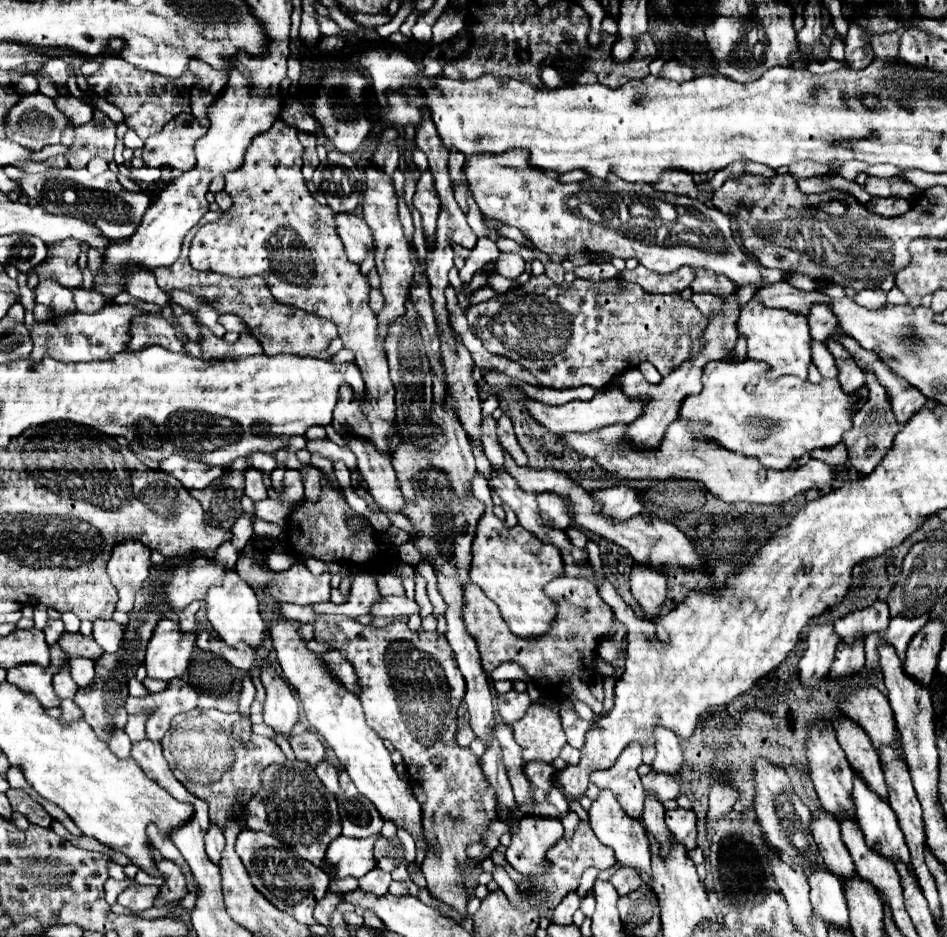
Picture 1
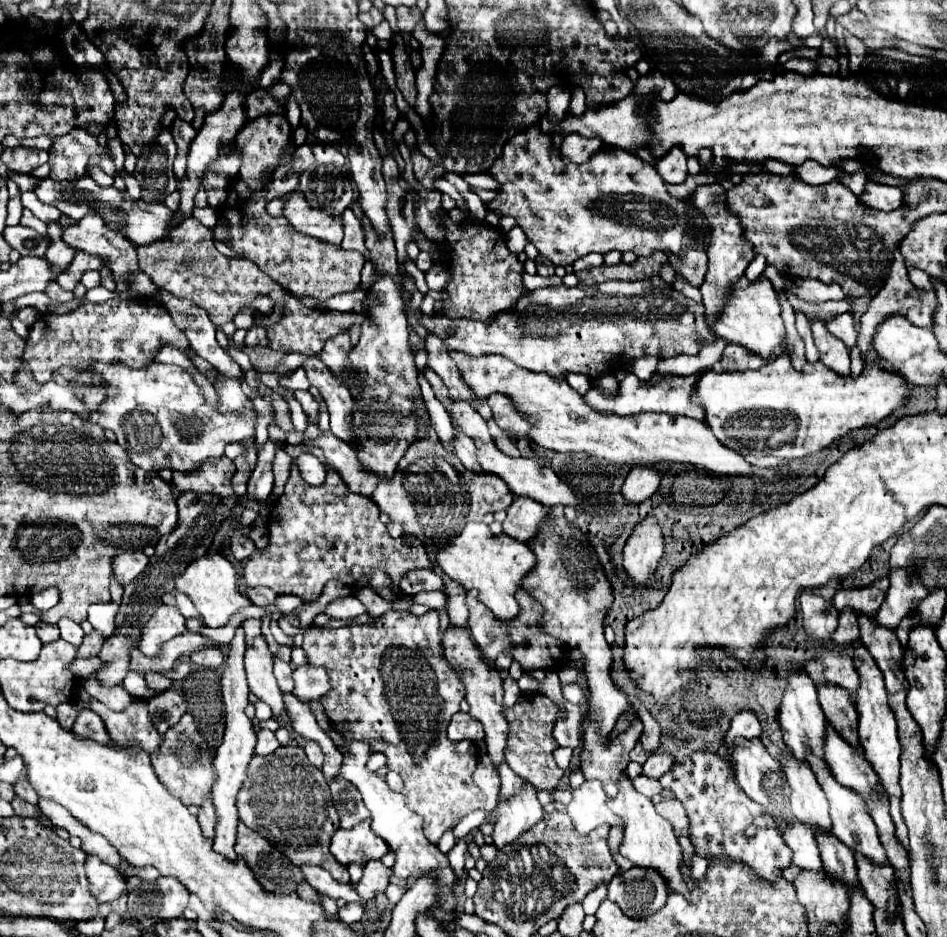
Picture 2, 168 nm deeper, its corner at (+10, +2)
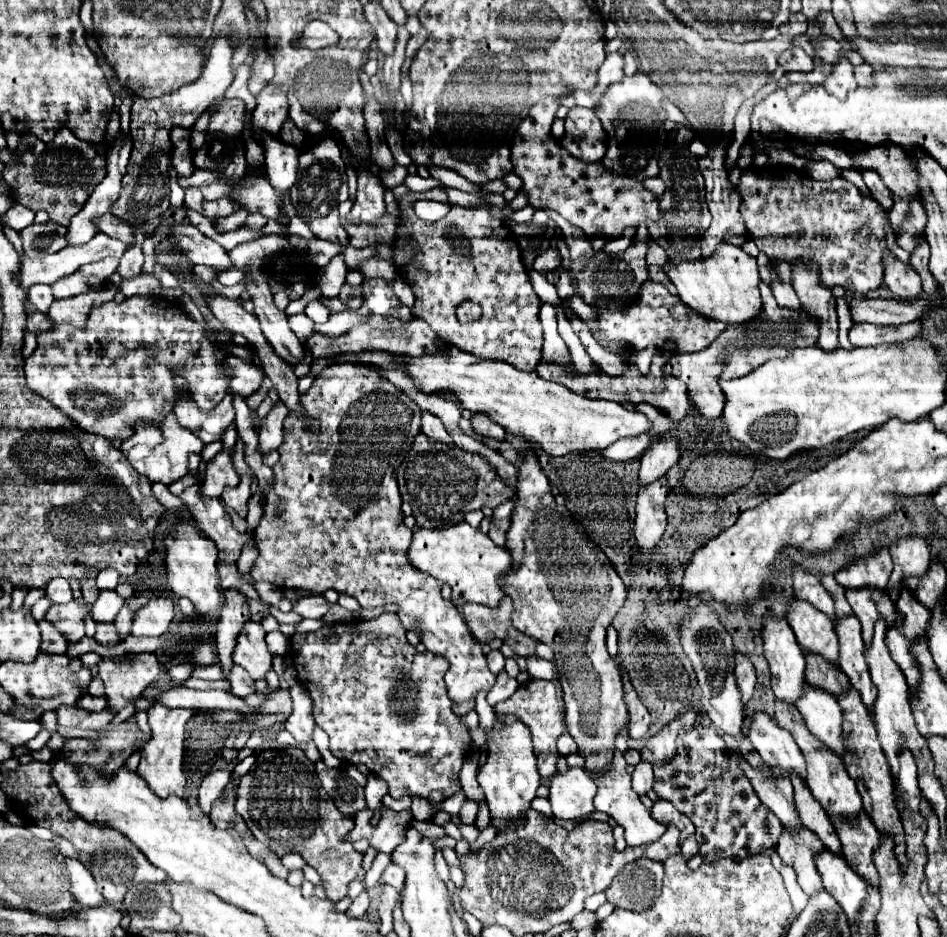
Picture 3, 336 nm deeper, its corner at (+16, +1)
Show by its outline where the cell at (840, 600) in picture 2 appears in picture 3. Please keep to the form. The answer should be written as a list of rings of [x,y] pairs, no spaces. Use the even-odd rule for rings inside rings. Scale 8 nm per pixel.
[[[880,549],[878,553],[856,559],[848,567],[836,573],[836,581],[846,589],[860,589],[860,587],[874,587],[884,589],[888,585],[888,577],[892,571],[892,559],[888,549]]]

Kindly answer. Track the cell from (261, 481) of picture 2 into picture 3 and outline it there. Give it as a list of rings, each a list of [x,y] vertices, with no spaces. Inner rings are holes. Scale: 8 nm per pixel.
[[[276,403],[274,409],[264,419],[262,429],[260,429],[260,445],[258,445],[258,451],[262,455],[280,447],[280,443],[282,443],[282,421],[286,415],[288,415],[288,409],[284,409],[284,403]]]

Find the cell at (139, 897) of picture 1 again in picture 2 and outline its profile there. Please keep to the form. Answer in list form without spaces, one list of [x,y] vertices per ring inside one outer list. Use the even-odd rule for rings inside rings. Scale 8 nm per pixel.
[[[88,856],[84,862],[84,868],[86,868],[88,884],[90,884],[88,888],[98,902],[110,902],[124,894],[126,880],[116,868],[104,864],[96,856]]]

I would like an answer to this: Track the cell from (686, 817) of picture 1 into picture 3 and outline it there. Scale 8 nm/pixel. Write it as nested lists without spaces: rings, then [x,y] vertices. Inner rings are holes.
[[[662,799],[656,801],[654,807],[652,807],[652,817],[654,817],[656,821],[664,823],[664,825],[674,825],[674,827],[678,827],[682,841],[694,833],[692,821],[690,821],[684,813],[680,813],[670,801],[662,801]]]

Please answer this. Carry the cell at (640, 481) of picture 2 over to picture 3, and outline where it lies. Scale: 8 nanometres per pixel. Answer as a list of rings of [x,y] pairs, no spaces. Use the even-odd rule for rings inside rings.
[[[660,439],[654,441],[640,457],[640,473],[638,473],[638,487],[646,487],[654,483],[658,477],[666,475],[680,457],[680,449],[676,439]]]

